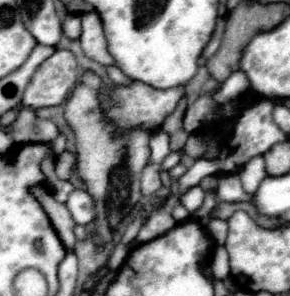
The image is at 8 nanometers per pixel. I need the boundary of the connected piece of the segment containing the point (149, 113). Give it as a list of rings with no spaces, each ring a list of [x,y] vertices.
[[[133,82],[129,88],[115,90],[115,106],[105,110],[105,116],[111,118],[119,128],[133,128],[137,124],[145,126],[147,130],[159,128],[163,118],[171,114],[177,102],[183,96],[183,88],[169,88],[157,90],[143,82]]]

